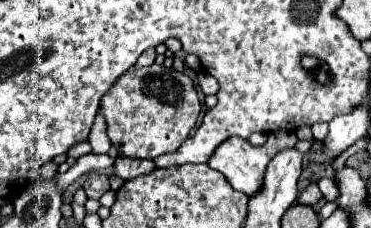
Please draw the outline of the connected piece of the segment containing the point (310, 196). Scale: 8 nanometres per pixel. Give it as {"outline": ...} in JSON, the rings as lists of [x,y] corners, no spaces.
{"outline":[[[309,184],[309,186],[301,192],[299,204],[309,204],[309,206],[317,204],[317,186],[315,186],[315,184]]]}

